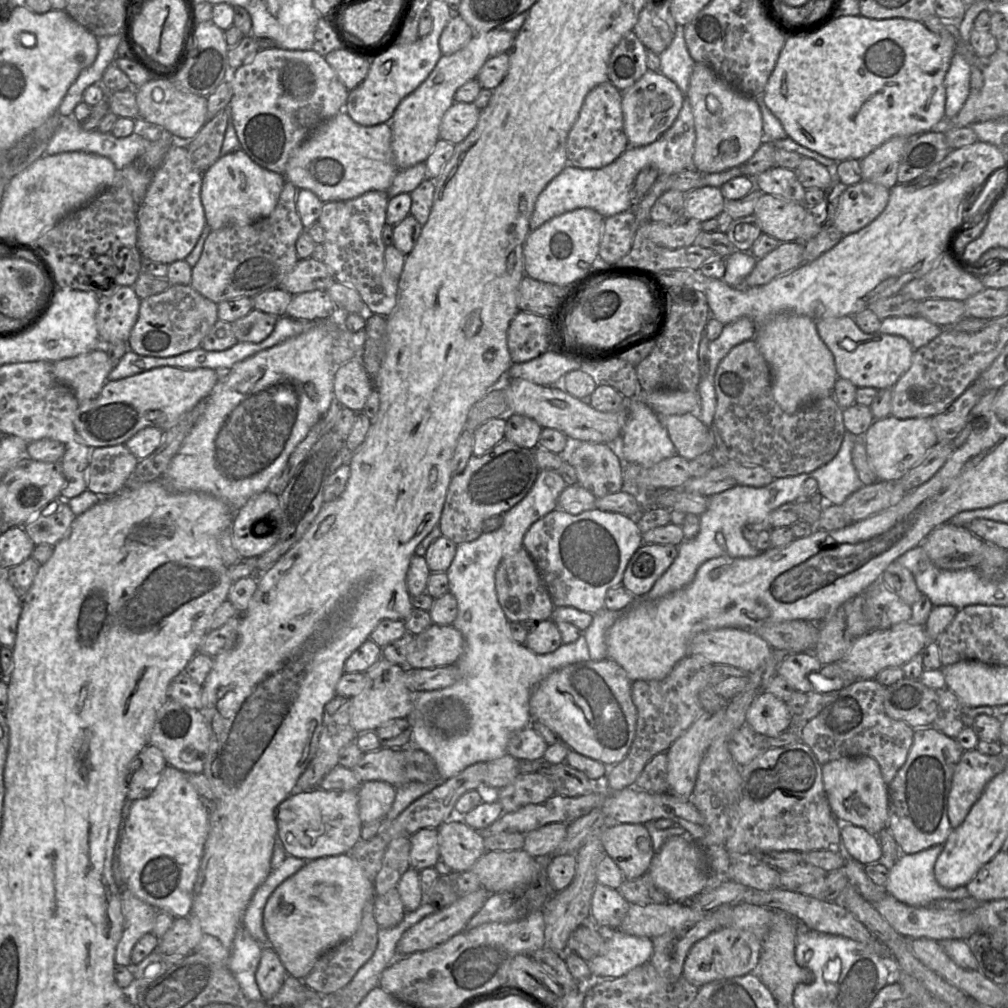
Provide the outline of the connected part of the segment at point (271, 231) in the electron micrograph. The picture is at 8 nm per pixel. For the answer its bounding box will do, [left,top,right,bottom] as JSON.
[190,181,307,304]

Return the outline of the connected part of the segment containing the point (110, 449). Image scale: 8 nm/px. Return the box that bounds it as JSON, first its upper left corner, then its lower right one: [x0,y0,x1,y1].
[87,444,138,497]

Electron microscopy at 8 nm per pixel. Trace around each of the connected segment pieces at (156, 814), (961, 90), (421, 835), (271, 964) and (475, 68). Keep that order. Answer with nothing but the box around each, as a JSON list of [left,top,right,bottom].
[[118,766,209,918],[944,53,971,119],[410,829,440,872],[255,946,288,1001],[392,28,515,170]]

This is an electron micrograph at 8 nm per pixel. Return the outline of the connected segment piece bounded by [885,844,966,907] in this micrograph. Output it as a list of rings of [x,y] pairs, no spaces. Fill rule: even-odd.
[[[944,844],[935,845],[915,854],[901,854],[892,868],[889,869],[889,877],[885,890],[898,901],[909,906],[927,906],[940,899],[956,900],[963,896],[966,887],[946,889],[939,885],[934,874],[935,862],[943,850]]]

